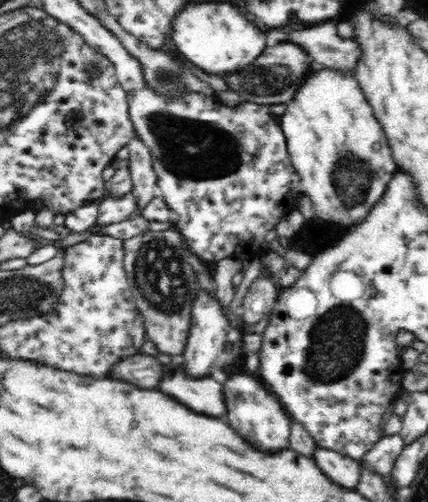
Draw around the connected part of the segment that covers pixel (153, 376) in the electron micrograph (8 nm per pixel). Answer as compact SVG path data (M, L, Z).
M152 355L127 356L111 366L111 376L143 389L156 389L163 377L163 365Z

